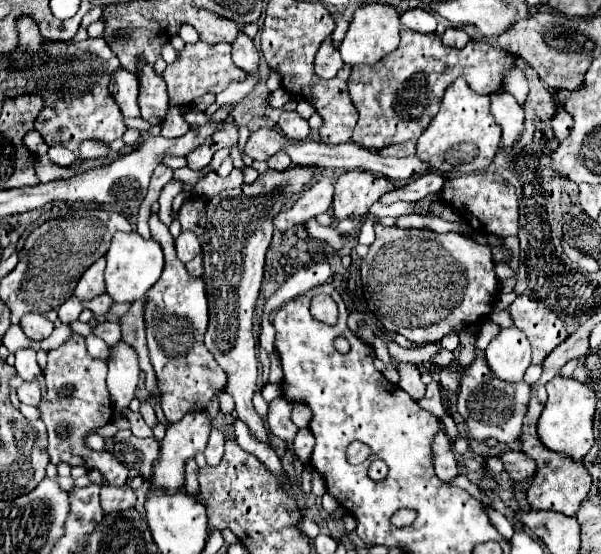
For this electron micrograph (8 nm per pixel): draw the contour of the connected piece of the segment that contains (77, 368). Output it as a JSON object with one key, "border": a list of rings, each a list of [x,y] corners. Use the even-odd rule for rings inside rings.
{"border":[[[75,334],[67,344],[59,346],[57,350],[47,352],[45,380],[49,384],[49,392],[43,398],[39,412],[41,412],[41,420],[47,426],[47,449],[53,464],[67,462],[71,466],[85,466],[87,470],[99,470],[111,486],[123,486],[127,480],[127,468],[119,464],[115,456],[107,452],[93,452],[87,446],[83,446],[83,436],[87,432],[93,432],[95,428],[105,426],[113,418],[105,374],[107,374],[107,364],[91,360],[85,350],[83,338]],[[63,422],[67,424],[65,438],[57,432],[57,426]]]}

